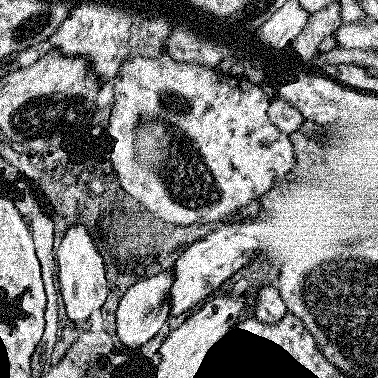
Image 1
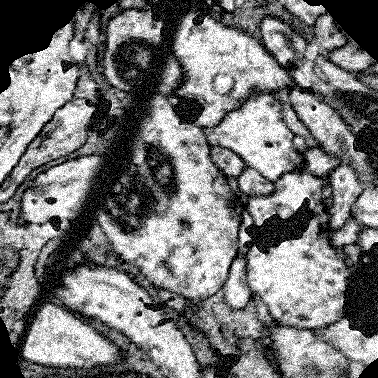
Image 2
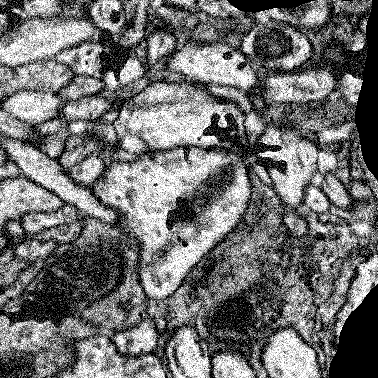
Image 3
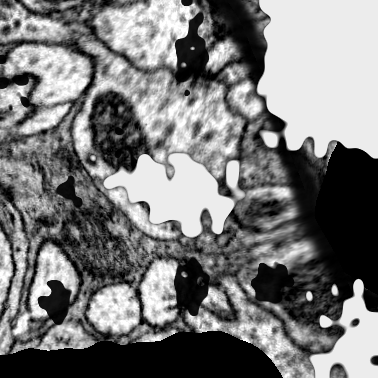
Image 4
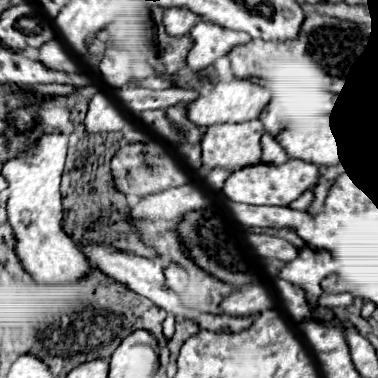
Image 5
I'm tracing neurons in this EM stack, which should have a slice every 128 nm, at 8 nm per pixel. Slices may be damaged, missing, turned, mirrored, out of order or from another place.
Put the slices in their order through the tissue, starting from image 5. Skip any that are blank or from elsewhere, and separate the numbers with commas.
5, 3, 4, 1, 2

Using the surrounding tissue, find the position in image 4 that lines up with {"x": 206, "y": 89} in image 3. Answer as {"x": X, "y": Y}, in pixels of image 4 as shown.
{"x": 141, "y": 13}

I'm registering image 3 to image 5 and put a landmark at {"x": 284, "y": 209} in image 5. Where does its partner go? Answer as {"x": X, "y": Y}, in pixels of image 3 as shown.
{"x": 10, "y": 219}

